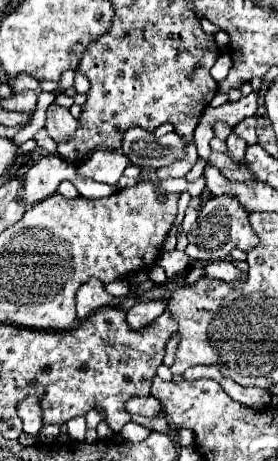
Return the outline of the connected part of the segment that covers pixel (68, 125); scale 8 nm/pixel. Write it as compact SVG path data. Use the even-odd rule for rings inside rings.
M50 104L48 112L46 112L46 126L48 134L52 136L54 142L62 142L62 140L70 140L72 134L78 128L78 120L70 114L68 108L58 106L58 104Z

